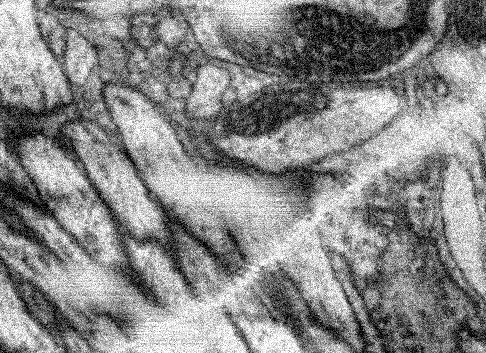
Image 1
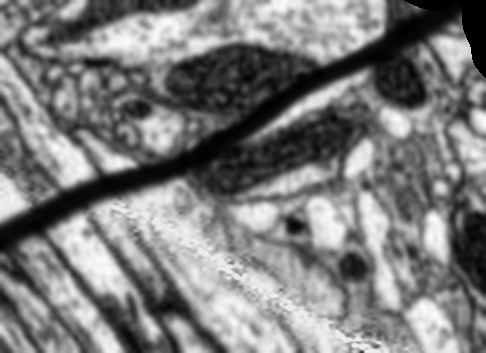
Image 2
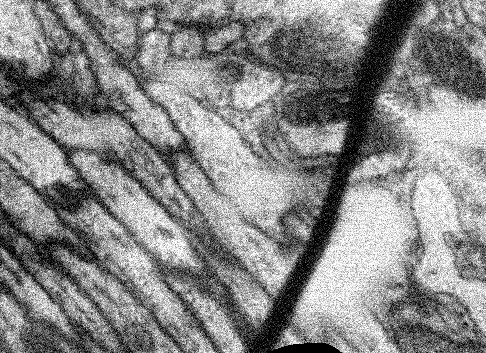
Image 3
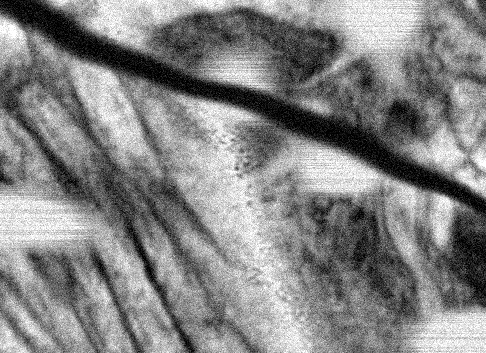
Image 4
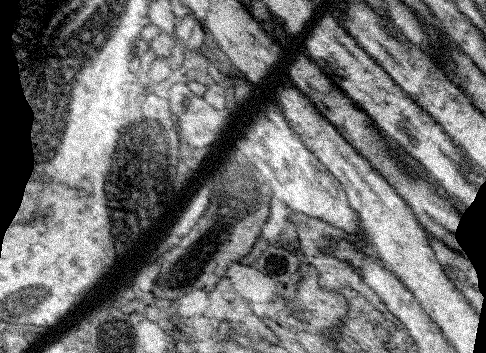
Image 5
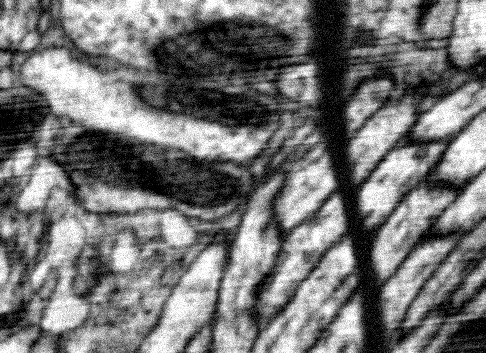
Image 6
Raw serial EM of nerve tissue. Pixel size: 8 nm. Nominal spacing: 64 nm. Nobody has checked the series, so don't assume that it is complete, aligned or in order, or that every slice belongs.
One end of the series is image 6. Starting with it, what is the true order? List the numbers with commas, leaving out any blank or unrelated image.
6, 3, 2, 5, 4, 1

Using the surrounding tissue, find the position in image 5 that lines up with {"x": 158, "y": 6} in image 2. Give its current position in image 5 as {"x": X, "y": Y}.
{"x": 65, "y": 100}

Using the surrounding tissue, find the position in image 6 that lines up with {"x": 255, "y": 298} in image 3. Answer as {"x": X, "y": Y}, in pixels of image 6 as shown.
{"x": 308, "y": 297}

